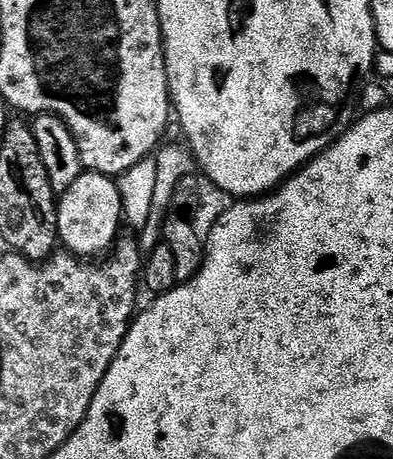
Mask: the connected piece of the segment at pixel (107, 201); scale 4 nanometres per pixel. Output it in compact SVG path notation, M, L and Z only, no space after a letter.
M85 171L79 176L77 183L69 187L69 191L62 193L57 204L58 240L66 252L80 259L95 259L114 246L120 236L119 224L122 226L125 220L119 187L112 178L103 173Z

